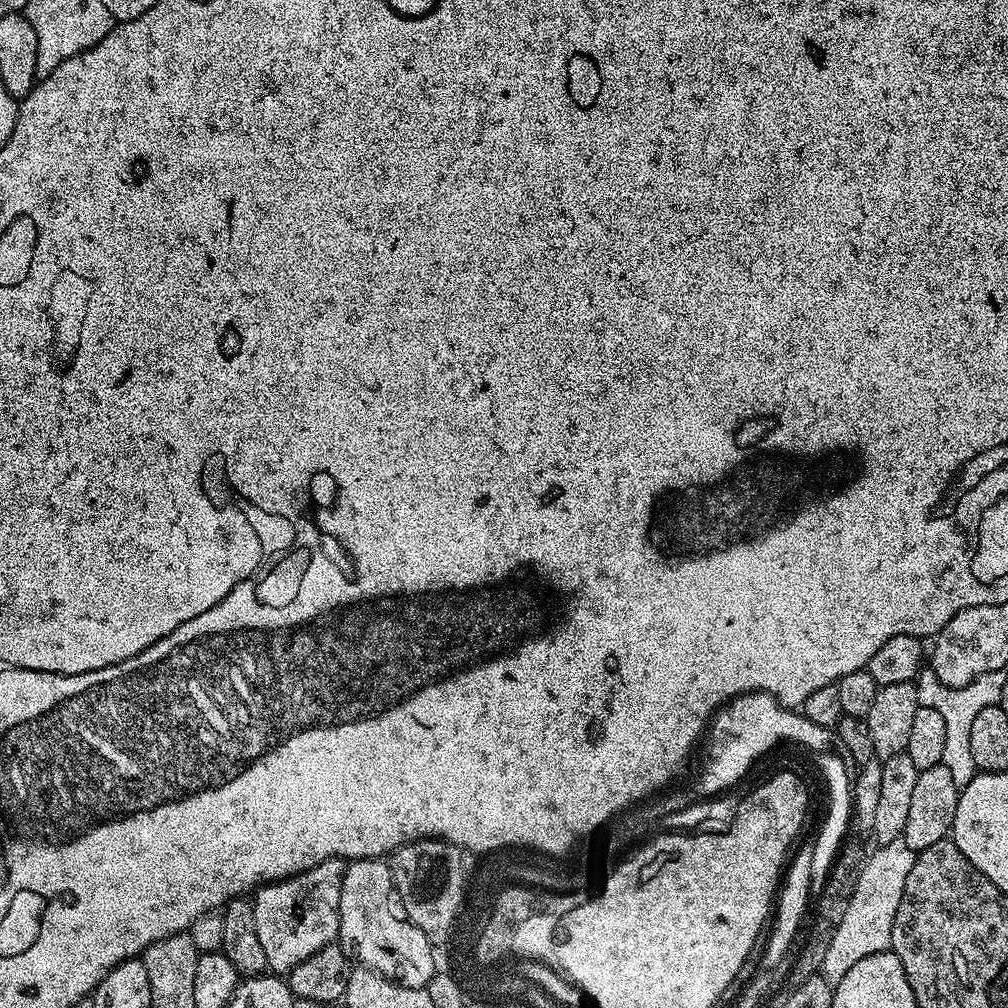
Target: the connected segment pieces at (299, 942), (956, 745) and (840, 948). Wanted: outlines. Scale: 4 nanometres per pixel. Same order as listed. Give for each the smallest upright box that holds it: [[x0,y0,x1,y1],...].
[[251,860,345,974],[915,670,1006,789],[822,838,917,986]]

